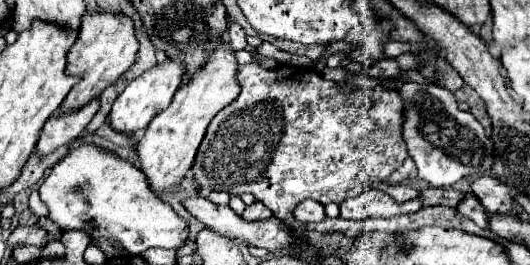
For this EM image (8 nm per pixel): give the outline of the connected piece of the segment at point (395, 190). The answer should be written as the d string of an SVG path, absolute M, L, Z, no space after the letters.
M382 182L381 184L377 185L377 188L389 194L396 200L396 202L399 203L417 198L417 190L403 184L390 185Z

